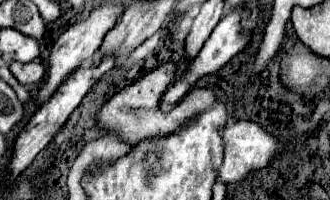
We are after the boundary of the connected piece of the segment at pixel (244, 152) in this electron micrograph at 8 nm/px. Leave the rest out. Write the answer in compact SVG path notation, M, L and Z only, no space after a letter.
M252 121L226 125L222 139L226 143L226 155L222 159L222 167L218 169L220 183L242 181L250 171L266 167L280 153L282 145L276 137Z

